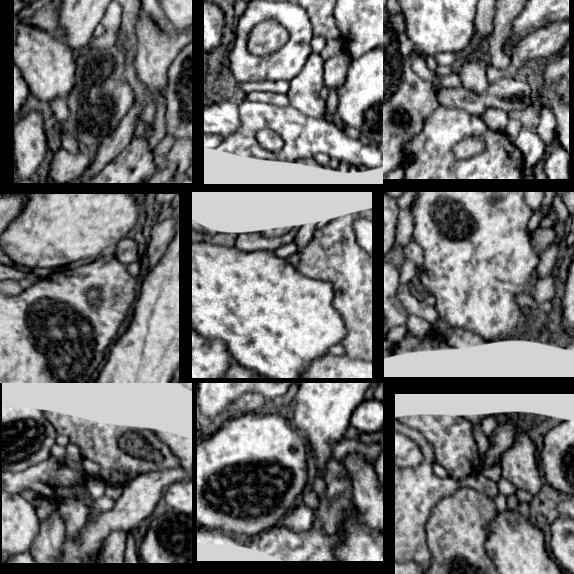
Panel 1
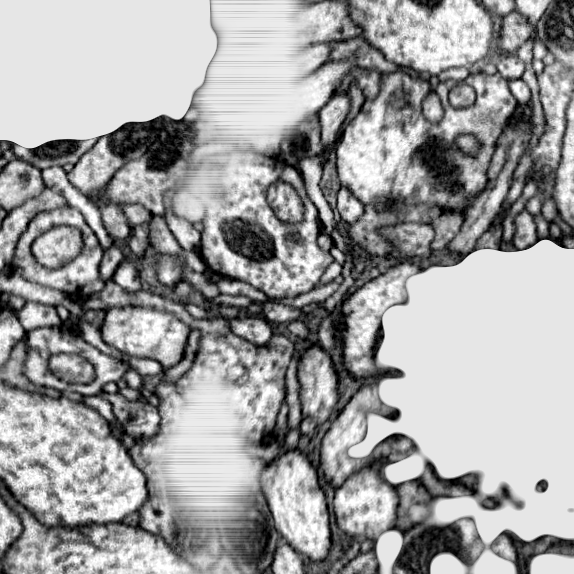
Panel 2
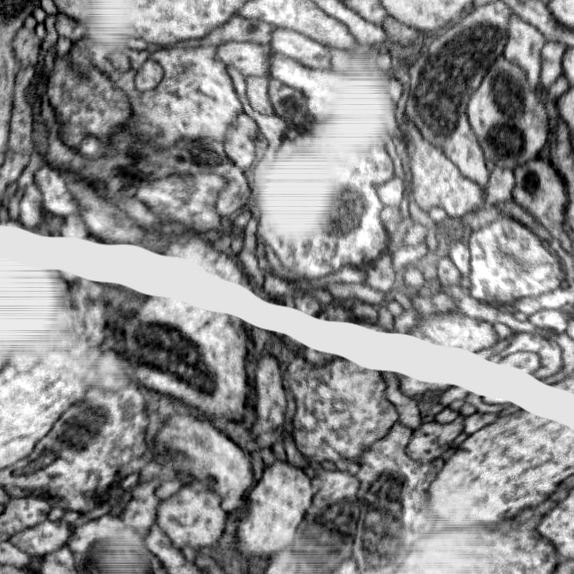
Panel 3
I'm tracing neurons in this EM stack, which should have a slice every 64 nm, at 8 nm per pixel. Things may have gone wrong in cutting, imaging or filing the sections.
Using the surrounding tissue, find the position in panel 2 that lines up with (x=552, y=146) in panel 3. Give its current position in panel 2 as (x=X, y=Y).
(x=4, y=153)

